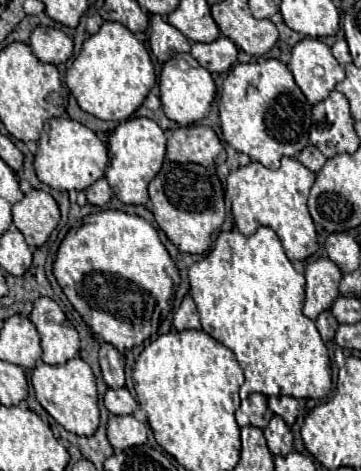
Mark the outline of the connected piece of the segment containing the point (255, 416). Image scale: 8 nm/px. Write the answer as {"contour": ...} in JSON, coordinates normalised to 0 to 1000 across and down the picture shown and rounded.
{"contour":[[[701,834],[665,856],[657,877],[657,898],[668,907],[679,902],[701,902],[717,911],[734,911],[756,885],[756,873],[740,864],[740,843],[723,834]]]}

